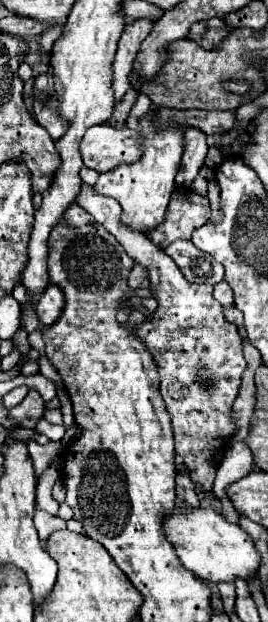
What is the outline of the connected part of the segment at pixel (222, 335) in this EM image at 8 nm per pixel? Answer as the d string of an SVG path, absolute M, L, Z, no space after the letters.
M83 182L75 202L85 208L107 232L111 232L125 252L149 272L151 292L159 306L143 324L135 326L135 332L157 362L161 396L167 404L167 412L171 414L175 452L189 468L193 484L201 486L203 492L211 492L221 452L237 432L231 406L241 386L241 374L247 368L237 326L225 320L223 306L213 298L211 284L187 282L179 266L175 266L175 262L167 258L161 248L155 248L143 232L121 222L121 206L117 200L97 194L93 186Z

